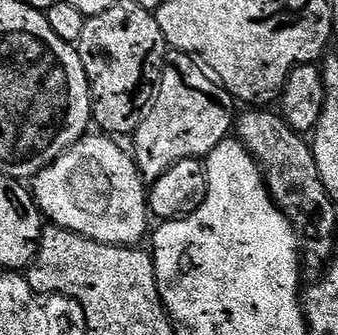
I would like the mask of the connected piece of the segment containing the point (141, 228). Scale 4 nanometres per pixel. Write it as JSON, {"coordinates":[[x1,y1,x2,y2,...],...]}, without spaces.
{"coordinates":[[85,135,33,178,33,196,40,213,56,229,68,229,85,239,106,245,135,247,147,233,149,218,149,193,143,175,135,165,135,158,118,145,118,140,107,135]]}

